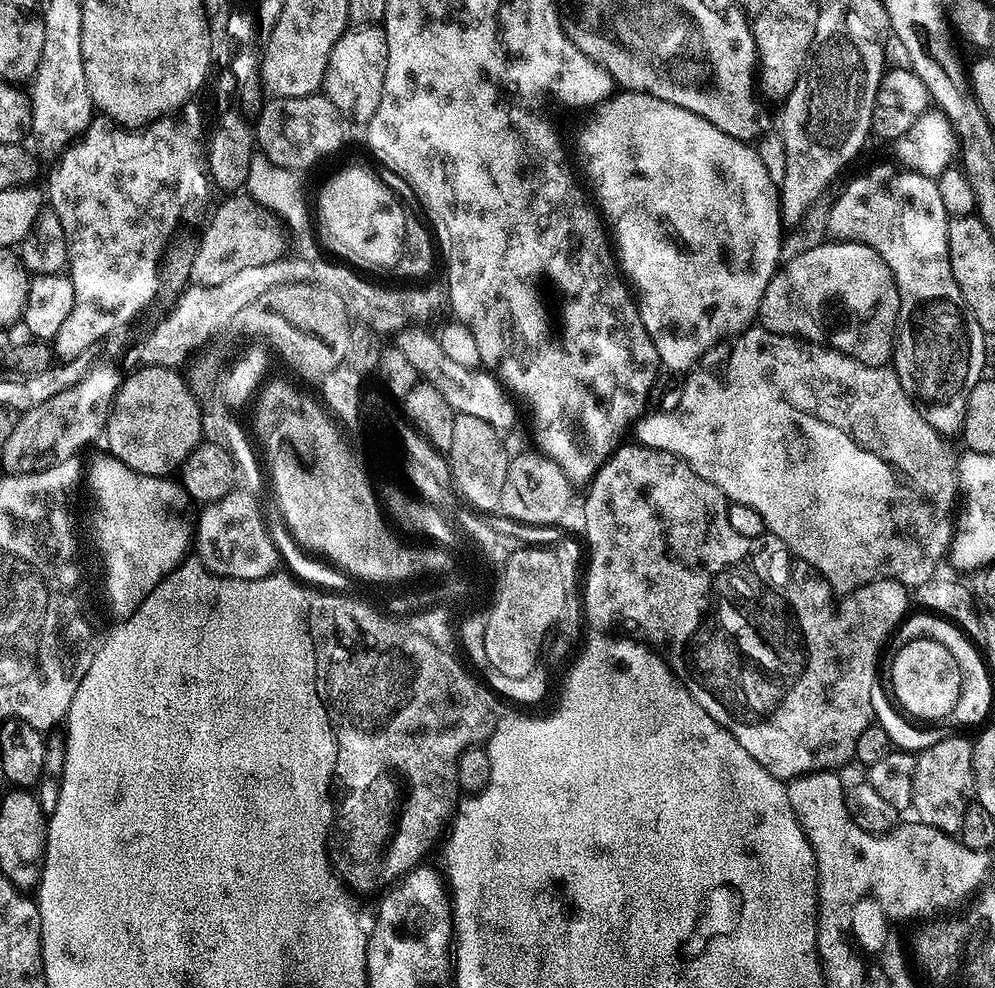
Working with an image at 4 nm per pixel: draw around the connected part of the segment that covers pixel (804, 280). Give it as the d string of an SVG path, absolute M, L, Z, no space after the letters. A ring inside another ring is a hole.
M825 242L806 250L806 254L798 254L798 258L787 261L772 275L766 294L762 294L758 324L774 334L836 348L866 366L882 368L892 358L899 309L900 295L894 274L873 248L851 242Z

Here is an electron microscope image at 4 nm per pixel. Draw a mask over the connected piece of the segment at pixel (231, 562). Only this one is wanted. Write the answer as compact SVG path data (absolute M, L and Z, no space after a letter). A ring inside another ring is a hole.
M211 502L205 503L200 512L200 521L194 524L194 548L200 551L199 563L203 564L208 571L216 576L226 578L238 578L239 580L257 580L273 575L277 571L278 553L276 543L272 541L271 535L266 532L258 532L257 525L229 524L223 522L221 526L215 527L216 521L220 519L219 512L214 510Z

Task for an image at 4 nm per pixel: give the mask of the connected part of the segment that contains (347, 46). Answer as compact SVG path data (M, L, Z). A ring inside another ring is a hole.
M352 26L337 37L328 54L322 83L323 95L340 112L341 117L367 125L378 106L382 78L386 72L386 38L376 26Z

